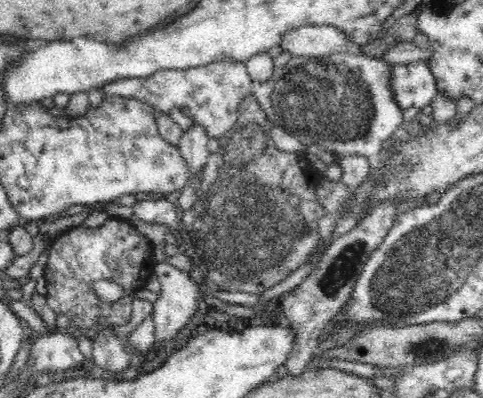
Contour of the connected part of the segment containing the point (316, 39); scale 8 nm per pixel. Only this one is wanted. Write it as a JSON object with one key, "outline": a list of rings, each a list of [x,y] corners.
{"outline":[[[307,25],[285,32],[281,42],[283,53],[291,57],[327,57],[331,54],[361,54],[353,42],[350,42],[343,31],[329,25]]]}

